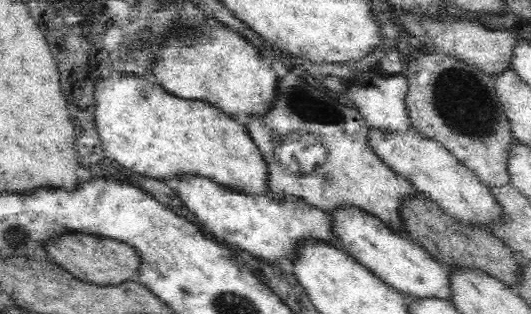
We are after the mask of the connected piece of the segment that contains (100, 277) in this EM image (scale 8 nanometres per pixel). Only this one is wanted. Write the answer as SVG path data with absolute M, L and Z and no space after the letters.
M69 233L45 246L44 256L49 260L53 256L54 262L70 272L75 278L83 282L99 286L123 284L138 275L140 256L135 249L113 238L98 237L81 233Z

